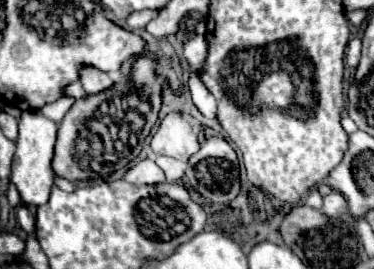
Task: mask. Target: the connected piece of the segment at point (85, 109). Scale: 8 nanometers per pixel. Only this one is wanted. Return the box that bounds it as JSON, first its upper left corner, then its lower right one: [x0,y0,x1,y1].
[52,87,118,183]

